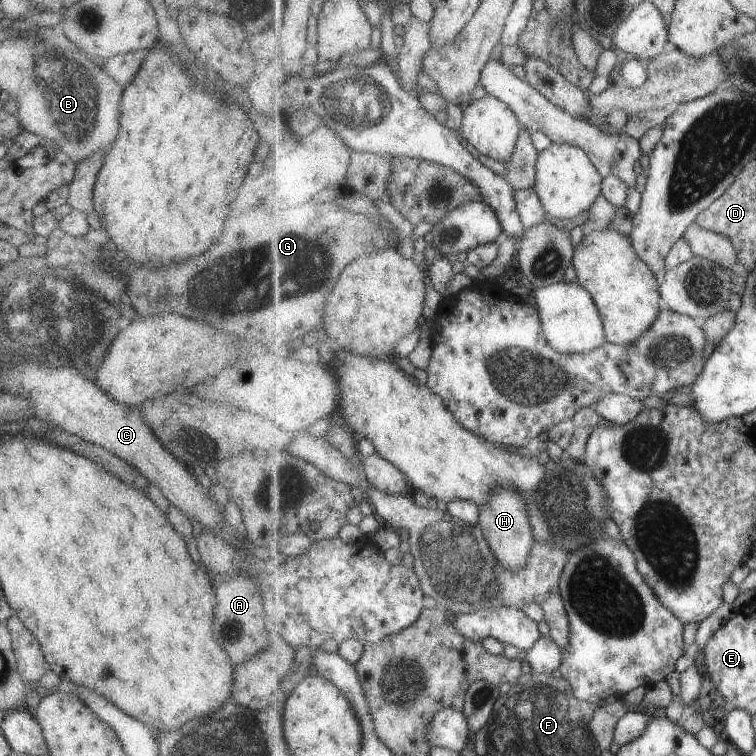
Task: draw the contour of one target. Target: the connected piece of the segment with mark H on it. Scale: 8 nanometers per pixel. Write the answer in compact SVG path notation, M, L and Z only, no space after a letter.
M507 487L499 489L490 503L487 503L486 507L480 508L479 527L493 552L498 556L500 563L511 570L519 570L526 567L526 564L530 562L530 554L536 540L526 500L521 493Z

